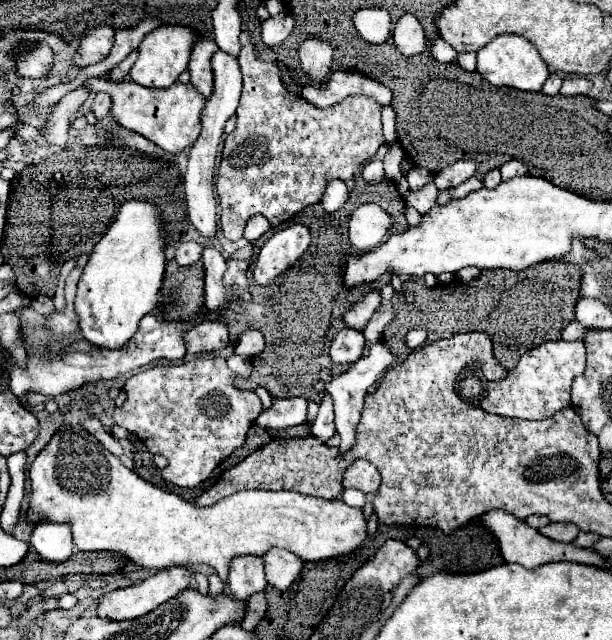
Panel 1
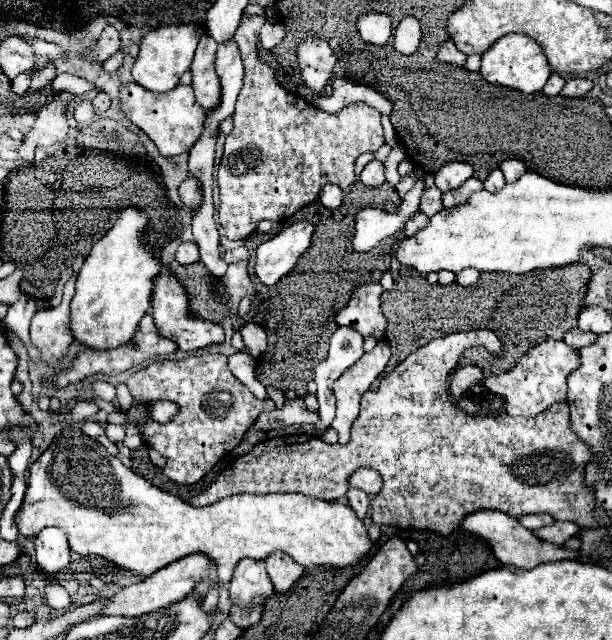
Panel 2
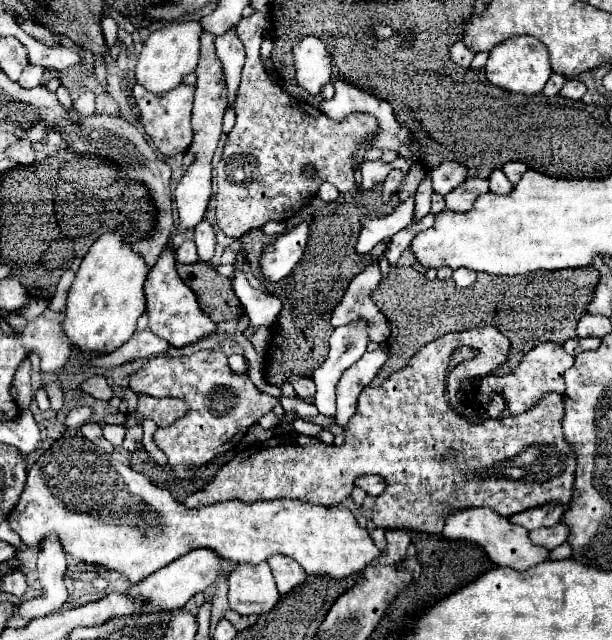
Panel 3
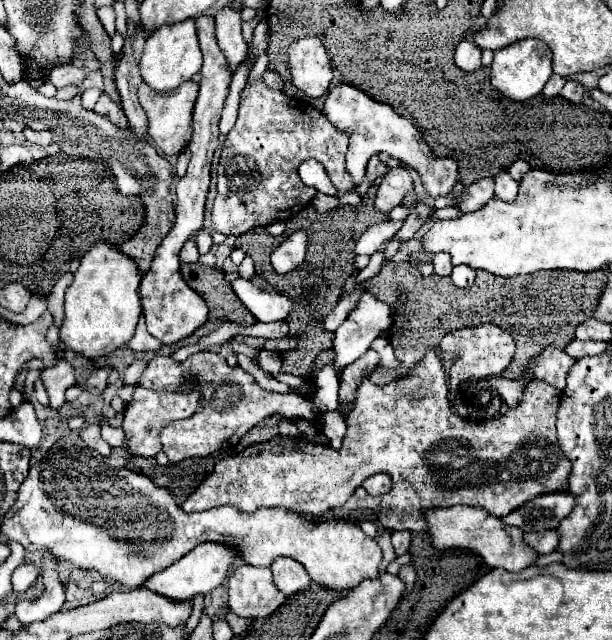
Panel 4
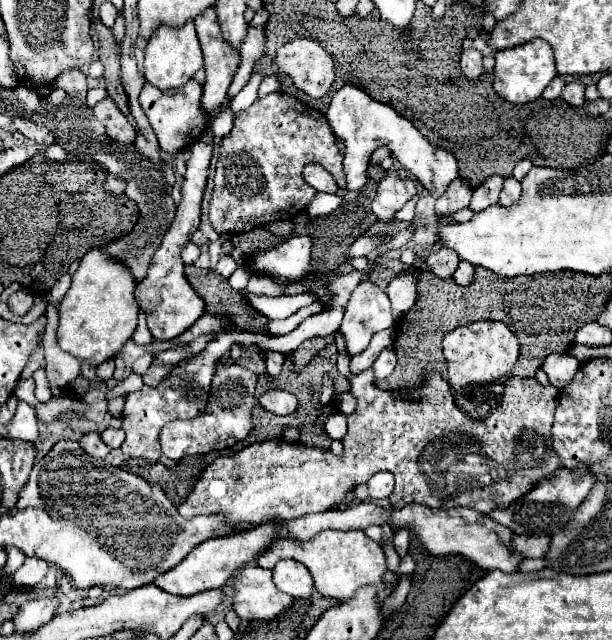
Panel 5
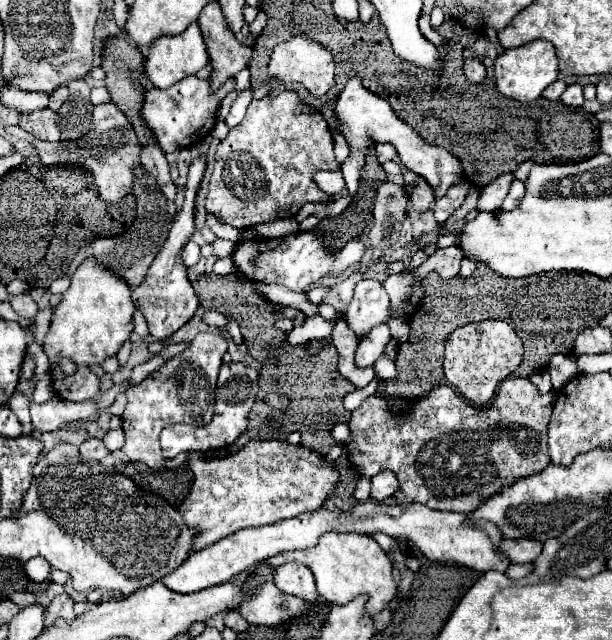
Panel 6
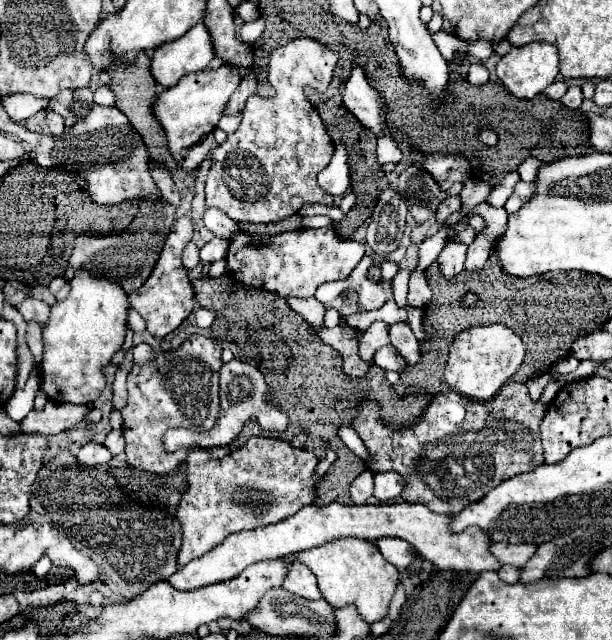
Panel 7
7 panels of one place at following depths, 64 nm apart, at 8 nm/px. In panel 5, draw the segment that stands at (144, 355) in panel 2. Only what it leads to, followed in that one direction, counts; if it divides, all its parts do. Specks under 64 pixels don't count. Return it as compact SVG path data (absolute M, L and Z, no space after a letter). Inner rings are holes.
M144 312L138 314L138 328L136 328L136 332L134 332L132 338L134 338L138 344L150 344L150 342L152 342L152 334L150 334L150 330L148 330L148 326L146 326Z

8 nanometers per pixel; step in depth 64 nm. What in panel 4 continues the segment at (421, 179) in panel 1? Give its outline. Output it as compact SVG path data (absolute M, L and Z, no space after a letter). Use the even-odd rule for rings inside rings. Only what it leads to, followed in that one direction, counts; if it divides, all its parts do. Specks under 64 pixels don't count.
M386 220L380 224L370 226L358 242L356 242L356 254L374 254L384 242L388 242L396 230L400 230L404 222L394 222L394 220Z

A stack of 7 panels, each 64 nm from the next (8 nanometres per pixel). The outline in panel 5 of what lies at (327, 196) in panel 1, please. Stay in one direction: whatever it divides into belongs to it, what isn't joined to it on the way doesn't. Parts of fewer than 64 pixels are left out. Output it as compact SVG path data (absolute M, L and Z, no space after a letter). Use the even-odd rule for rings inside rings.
M308 164L304 168L304 180L314 186L318 192L328 192L328 194L338 194L340 186L336 184L336 180L332 178L330 172L326 172L322 166L318 164Z

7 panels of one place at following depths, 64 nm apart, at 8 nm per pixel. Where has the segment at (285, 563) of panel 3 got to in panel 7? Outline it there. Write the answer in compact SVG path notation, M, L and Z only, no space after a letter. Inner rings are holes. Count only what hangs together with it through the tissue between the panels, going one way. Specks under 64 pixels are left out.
M300 562L292 564L282 588L286 588L288 592L302 596L306 600L320 600L320 590L316 584L316 576L312 576L312 570Z

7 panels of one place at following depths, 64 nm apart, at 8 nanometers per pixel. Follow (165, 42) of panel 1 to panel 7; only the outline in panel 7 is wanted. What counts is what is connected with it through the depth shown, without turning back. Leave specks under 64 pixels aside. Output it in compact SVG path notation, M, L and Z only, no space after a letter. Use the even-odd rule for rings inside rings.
M204 22L190 28L182 38L154 50L152 74L158 84L172 88L186 74L204 70L216 56L212 36Z

